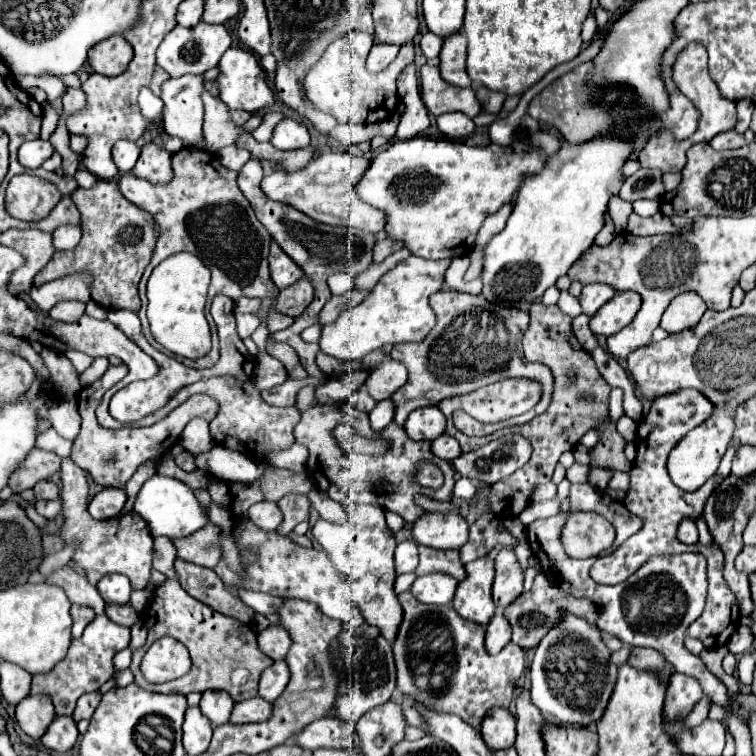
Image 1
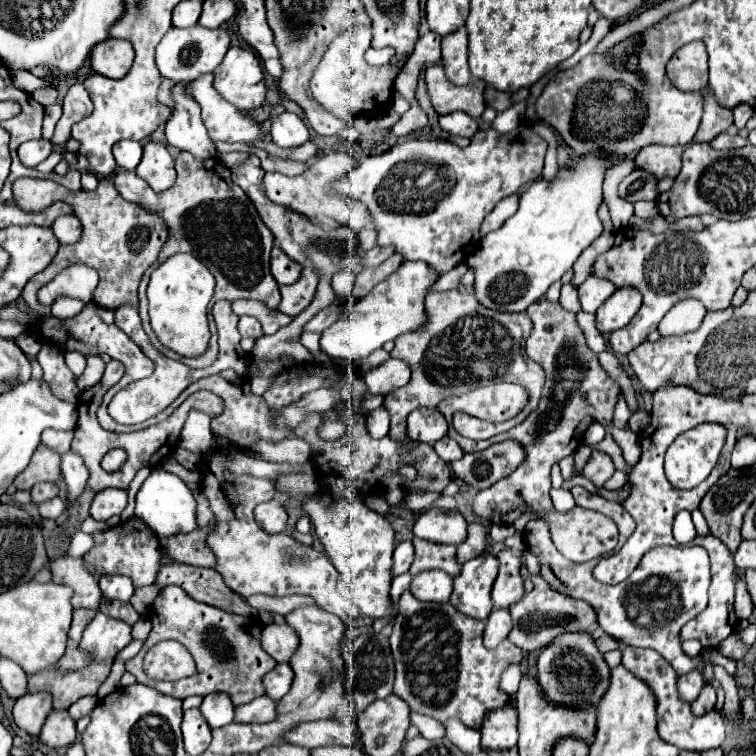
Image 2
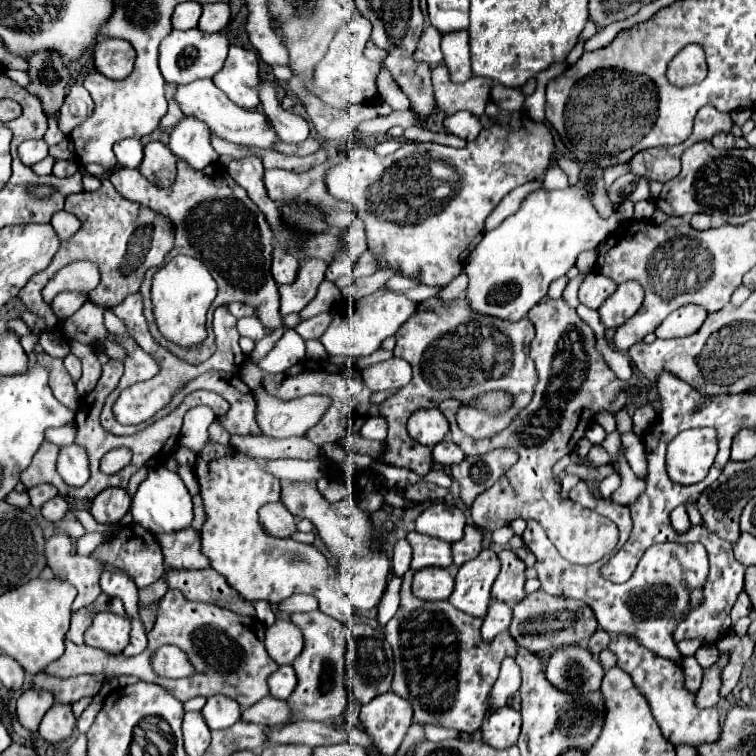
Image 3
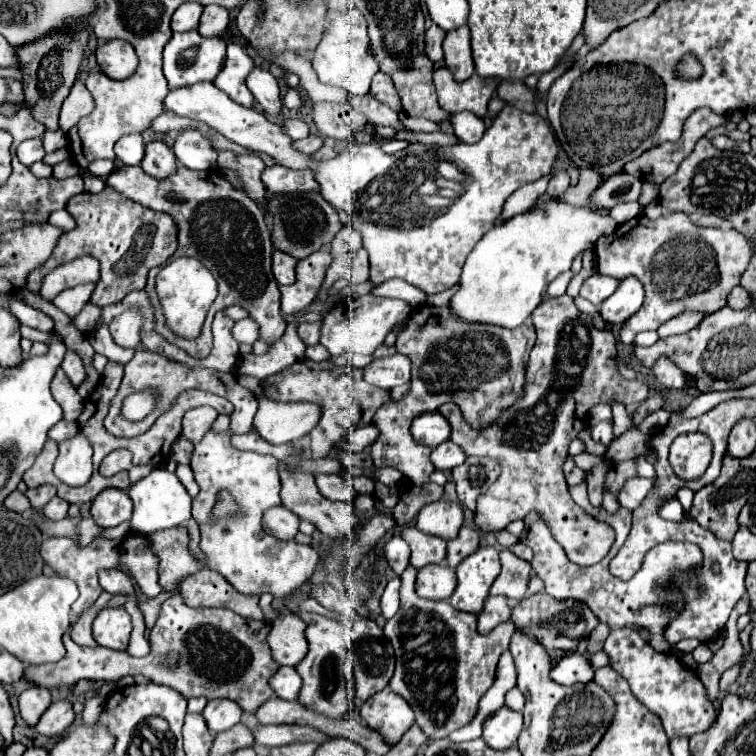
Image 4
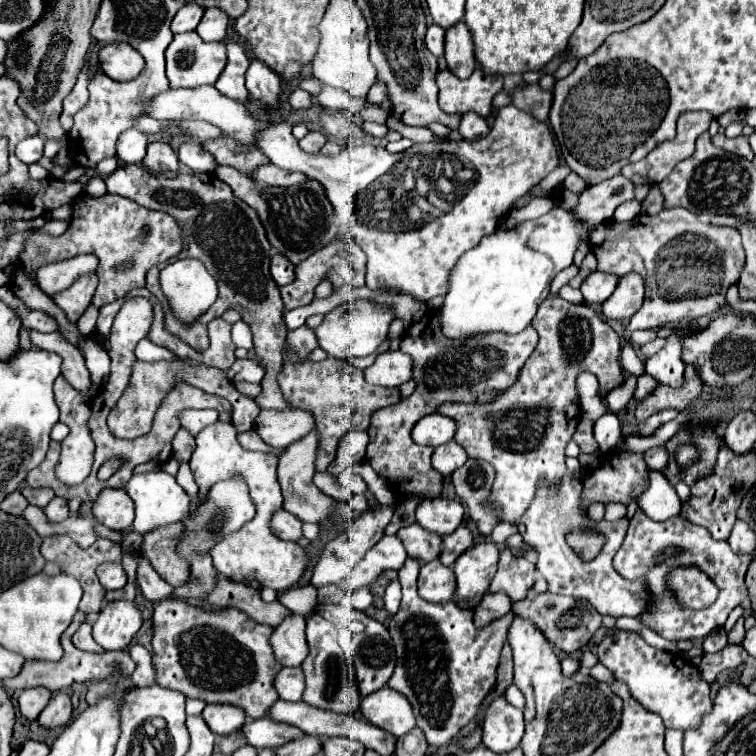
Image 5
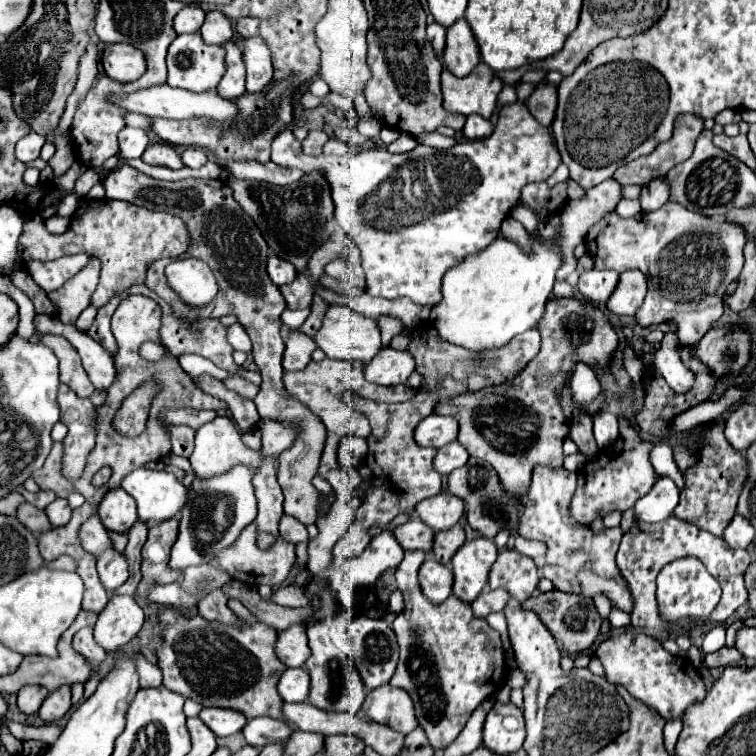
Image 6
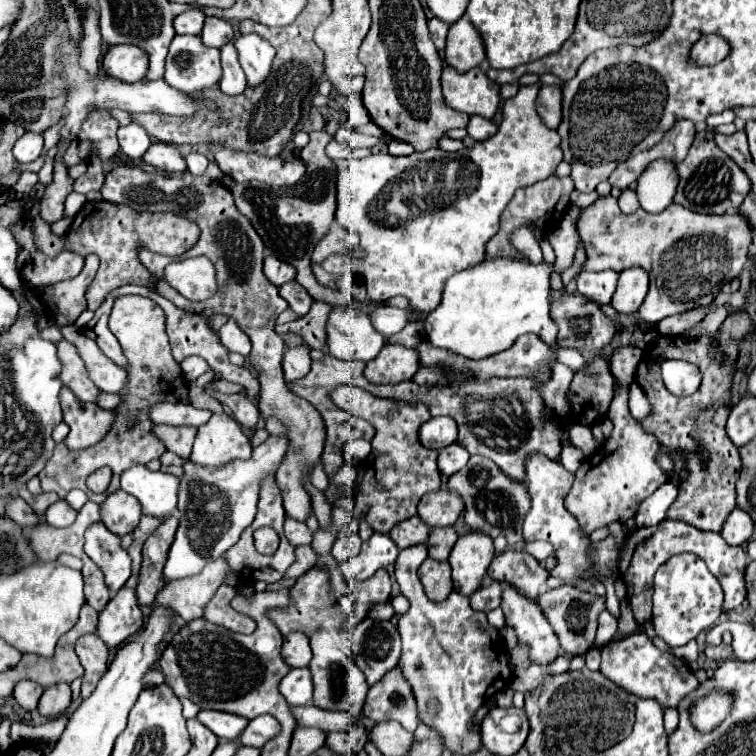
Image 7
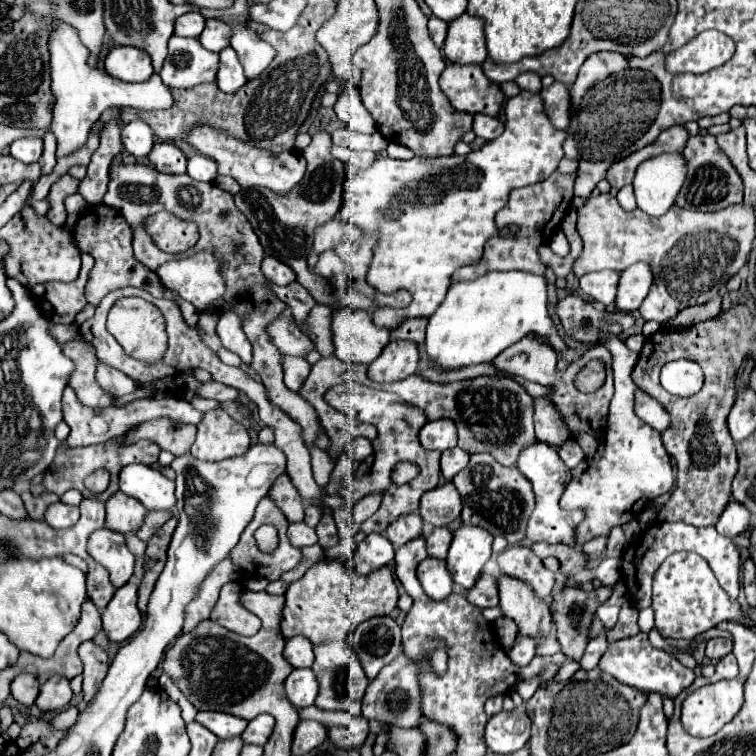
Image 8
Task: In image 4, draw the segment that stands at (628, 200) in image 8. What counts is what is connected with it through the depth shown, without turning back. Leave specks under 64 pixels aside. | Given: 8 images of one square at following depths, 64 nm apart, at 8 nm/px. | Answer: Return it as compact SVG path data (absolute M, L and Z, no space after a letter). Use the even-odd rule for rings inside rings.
M628 202L628 204L618 204L610 210L610 218L614 218L618 224L624 224L640 214L642 206L638 202Z

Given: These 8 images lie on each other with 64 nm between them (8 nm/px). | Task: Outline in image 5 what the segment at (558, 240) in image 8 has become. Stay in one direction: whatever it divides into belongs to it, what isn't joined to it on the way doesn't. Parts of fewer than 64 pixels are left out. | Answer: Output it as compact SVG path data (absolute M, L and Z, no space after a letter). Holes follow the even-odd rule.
M616 174L596 186L586 188L580 194L572 214L576 214L576 220L584 226L604 224L612 218L616 206L634 198L632 190L632 182L628 182L622 174ZM572 264L572 266L568 266L566 270L562 270L560 274L556 274L556 278L552 280L552 294L558 294L558 290L564 286L564 284L568 284L568 280L574 276L578 272L578 266L576 264Z

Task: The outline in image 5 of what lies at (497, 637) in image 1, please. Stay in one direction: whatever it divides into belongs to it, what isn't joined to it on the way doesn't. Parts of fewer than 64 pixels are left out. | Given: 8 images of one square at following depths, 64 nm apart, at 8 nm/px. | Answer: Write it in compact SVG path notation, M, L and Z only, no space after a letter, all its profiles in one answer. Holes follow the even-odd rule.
M484 594L484 598L480 600L480 604L474 610L474 618L476 618L476 626L486 626L490 624L490 620L500 618L504 614L508 614L512 608L512 602L506 594Z

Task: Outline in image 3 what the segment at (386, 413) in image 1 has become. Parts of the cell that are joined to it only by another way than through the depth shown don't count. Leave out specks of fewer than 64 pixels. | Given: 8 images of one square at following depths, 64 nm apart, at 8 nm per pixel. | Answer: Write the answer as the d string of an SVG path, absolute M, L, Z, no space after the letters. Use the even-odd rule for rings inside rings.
M370 416L368 422L360 428L360 436L366 440L382 440L386 438L386 422L378 416Z

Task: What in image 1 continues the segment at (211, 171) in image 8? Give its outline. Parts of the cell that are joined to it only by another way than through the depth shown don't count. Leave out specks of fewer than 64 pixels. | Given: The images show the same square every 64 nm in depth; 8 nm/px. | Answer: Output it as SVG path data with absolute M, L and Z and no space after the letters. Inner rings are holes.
M182 76L170 78L162 86L164 102L164 128L166 134L180 138L184 146L194 146L206 150L202 116L204 106L200 100L202 76Z

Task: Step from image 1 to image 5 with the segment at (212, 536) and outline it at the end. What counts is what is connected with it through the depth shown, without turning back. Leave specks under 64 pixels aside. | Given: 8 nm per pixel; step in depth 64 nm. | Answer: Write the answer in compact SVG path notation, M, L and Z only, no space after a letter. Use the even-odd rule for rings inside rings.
M174 522L172 526L160 526L144 534L142 544L142 556L148 558L148 562L160 574L160 578L174 588L182 586L190 576L188 562L184 562L176 554L180 536L182 536L182 522Z

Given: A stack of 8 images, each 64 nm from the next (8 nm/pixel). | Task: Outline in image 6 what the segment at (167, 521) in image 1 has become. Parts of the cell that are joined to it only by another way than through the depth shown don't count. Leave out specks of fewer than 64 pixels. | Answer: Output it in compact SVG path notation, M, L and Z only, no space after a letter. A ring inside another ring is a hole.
M132 470L122 488L136 500L138 520L142 522L164 522L174 518L186 502L184 484L166 470Z

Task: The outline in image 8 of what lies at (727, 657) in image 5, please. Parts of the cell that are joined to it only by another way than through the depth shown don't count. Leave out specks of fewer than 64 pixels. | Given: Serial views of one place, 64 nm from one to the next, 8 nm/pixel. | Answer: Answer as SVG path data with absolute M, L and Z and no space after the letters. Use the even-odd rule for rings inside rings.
M712 638L706 642L706 656L710 660L720 660L730 652L732 652L732 640L728 638Z

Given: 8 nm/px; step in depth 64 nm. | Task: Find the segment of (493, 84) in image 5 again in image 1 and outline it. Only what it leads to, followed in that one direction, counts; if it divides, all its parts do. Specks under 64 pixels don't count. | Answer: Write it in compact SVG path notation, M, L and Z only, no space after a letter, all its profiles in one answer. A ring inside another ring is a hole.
M424 64L420 68L420 82L422 82L422 100L428 112L432 112L434 116L446 112L464 112L466 116L474 118L482 112L474 88L472 86L456 88L444 82L436 66Z

